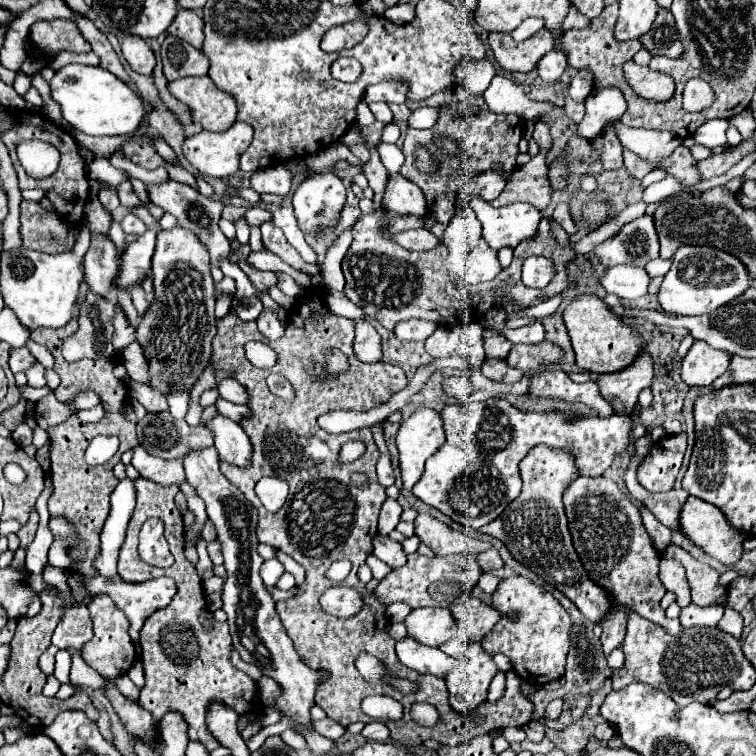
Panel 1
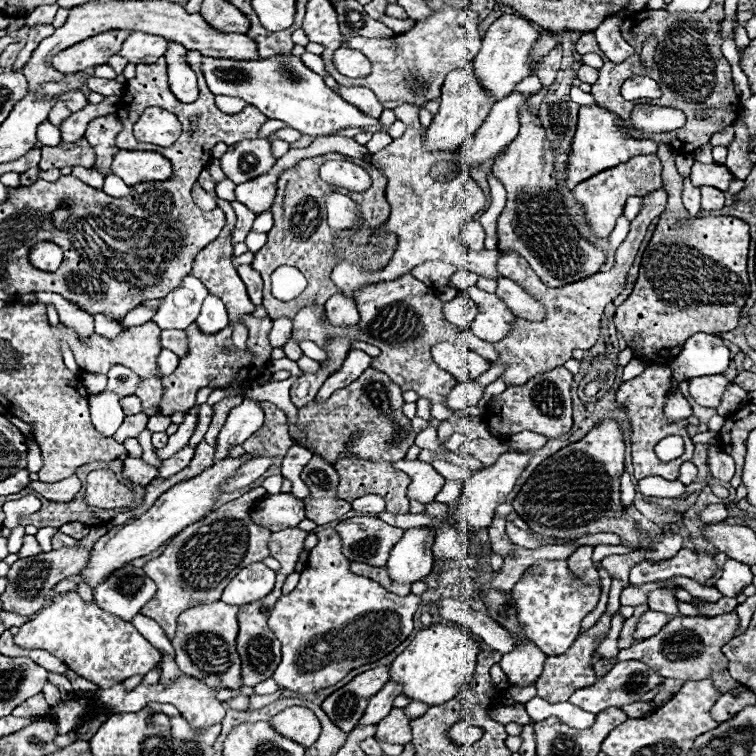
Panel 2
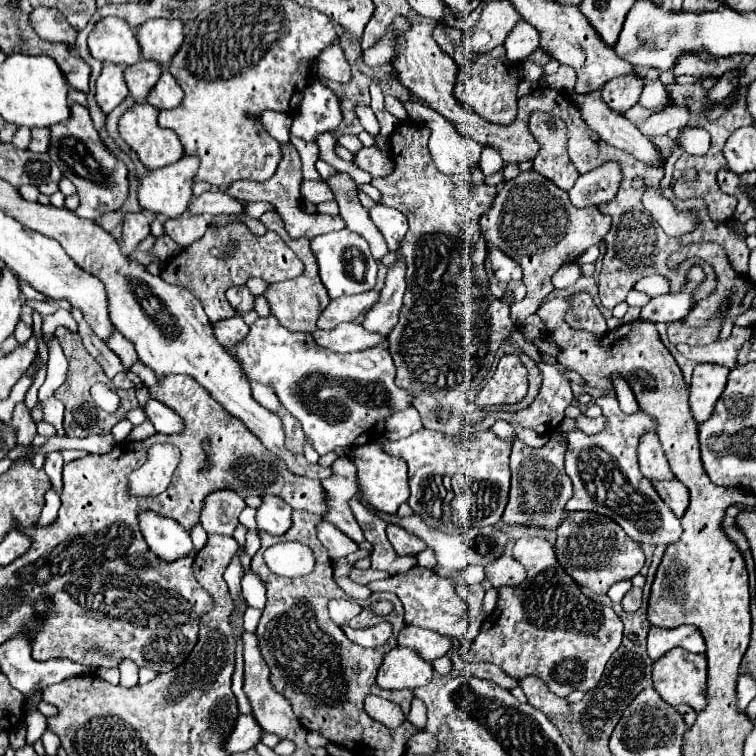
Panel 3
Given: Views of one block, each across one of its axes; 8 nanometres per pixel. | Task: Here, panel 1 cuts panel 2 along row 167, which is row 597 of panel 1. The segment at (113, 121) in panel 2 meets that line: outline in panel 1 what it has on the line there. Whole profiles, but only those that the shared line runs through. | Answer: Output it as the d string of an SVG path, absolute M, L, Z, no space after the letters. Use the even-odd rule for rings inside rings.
M104 594L94 596L94 600L88 604L88 610L90 610L92 624L94 624L94 638L84 644L84 660L104 678L114 680L120 674L128 672L128 668L132 666L136 658L134 644L128 636L128 618L124 616L124 612L120 612L120 608L116 608L112 598Z

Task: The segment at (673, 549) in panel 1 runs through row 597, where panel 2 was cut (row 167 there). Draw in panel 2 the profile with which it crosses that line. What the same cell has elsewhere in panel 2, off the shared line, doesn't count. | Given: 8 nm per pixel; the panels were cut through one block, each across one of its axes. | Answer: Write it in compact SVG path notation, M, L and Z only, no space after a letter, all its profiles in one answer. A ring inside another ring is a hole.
M694 162L692 166L692 174L690 180L694 186L718 186L720 190L728 190L728 184L734 176L730 174L730 170L722 164L702 164L702 162Z

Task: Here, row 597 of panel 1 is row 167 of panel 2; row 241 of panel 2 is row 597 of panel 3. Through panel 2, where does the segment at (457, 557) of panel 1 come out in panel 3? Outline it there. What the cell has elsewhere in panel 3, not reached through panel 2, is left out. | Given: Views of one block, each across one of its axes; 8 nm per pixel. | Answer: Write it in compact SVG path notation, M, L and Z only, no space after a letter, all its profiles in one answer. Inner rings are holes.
M414 566L404 574L396 574L380 582L371 582L367 586L372 592L394 592L402 600L405 625L430 628L444 636L450 636L454 624L466 614L466 604L458 598L454 582L450 578L438 576L434 570L428 568Z

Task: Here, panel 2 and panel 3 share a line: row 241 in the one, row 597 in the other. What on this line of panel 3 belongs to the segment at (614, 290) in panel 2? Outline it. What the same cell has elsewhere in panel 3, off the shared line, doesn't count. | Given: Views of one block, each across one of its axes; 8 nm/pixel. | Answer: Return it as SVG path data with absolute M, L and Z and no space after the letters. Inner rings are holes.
M632 588L632 590L624 596L624 600L622 600L622 608L624 608L626 612L636 612L636 610L640 608L640 604L642 604L642 588Z

